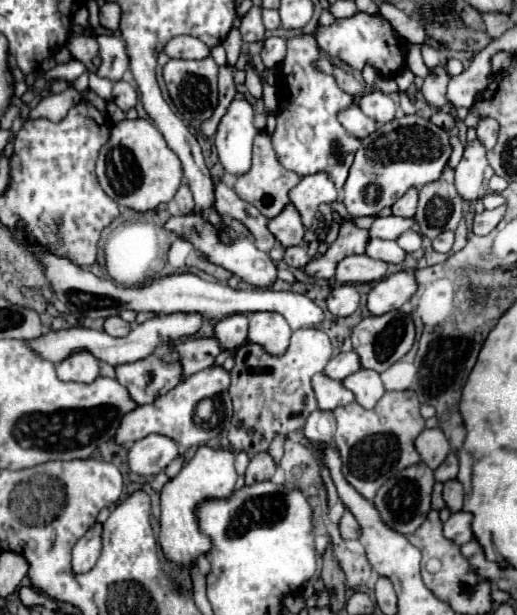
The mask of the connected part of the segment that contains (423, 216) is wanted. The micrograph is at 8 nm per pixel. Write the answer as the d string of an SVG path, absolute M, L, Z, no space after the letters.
M447 164L439 180L429 182L419 192L415 222L425 238L435 238L445 230L455 230L463 218L463 200L453 184L453 168Z

